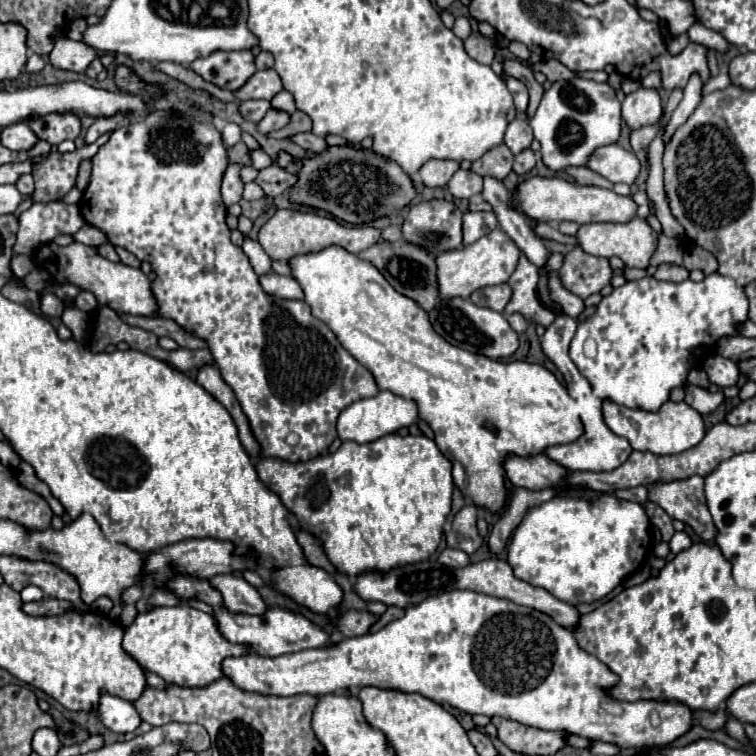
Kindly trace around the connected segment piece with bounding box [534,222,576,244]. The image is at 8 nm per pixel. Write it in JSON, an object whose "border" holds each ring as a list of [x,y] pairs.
{"border":[[[538,222],[534,232],[540,236],[540,238],[550,238],[550,240],[556,240],[556,242],[564,242],[564,244],[576,244],[576,238],[574,236],[564,236],[560,234],[556,228],[552,228],[550,224],[546,222]]]}

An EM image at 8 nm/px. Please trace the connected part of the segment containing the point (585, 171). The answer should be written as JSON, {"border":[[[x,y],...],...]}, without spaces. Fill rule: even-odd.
{"border":[[[568,168],[566,170],[578,184],[594,184],[594,186],[600,186],[600,188],[612,188],[612,182],[606,180],[604,176],[600,176],[598,172],[592,172],[590,168]]]}

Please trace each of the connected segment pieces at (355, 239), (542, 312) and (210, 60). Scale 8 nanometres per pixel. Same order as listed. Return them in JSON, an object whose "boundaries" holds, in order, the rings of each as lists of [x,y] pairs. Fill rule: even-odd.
{"boundaries":[[[[276,210],[276,214],[260,228],[258,242],[266,250],[266,254],[274,260],[290,260],[296,254],[308,254],[308,252],[320,252],[326,246],[342,246],[352,254],[358,254],[370,246],[374,246],[380,240],[380,230],[372,226],[352,226],[352,224],[340,224],[336,218],[318,214],[312,210]]],[[[522,254],[518,268],[514,270],[514,274],[510,276],[508,284],[512,288],[512,300],[506,304],[504,314],[510,316],[514,312],[520,312],[522,316],[526,316],[528,320],[542,324],[542,326],[550,326],[554,322],[554,314],[544,308],[538,298],[536,298],[536,282],[538,282],[538,268]]],[[[216,50],[206,58],[198,58],[186,64],[186,68],[202,76],[206,82],[212,82],[214,86],[232,92],[242,88],[248,82],[248,78],[256,72],[254,56],[250,50],[238,52]]]]}

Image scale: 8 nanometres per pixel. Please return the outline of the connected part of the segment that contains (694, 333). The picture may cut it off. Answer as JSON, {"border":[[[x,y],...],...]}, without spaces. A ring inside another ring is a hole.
{"border":[[[714,272],[702,282],[692,282],[690,278],[684,282],[664,282],[656,280],[654,276],[644,276],[640,280],[626,282],[620,288],[614,288],[608,296],[602,296],[596,312],[584,322],[578,322],[578,330],[570,342],[568,354],[600,400],[612,400],[626,408],[658,412],[660,406],[668,402],[672,388],[684,386],[690,368],[704,360],[704,356],[714,350],[720,338],[738,336],[740,326],[746,320],[748,298],[744,294],[744,288],[738,286],[730,276]],[[696,348],[704,348],[706,354],[698,358],[694,354]]]}

